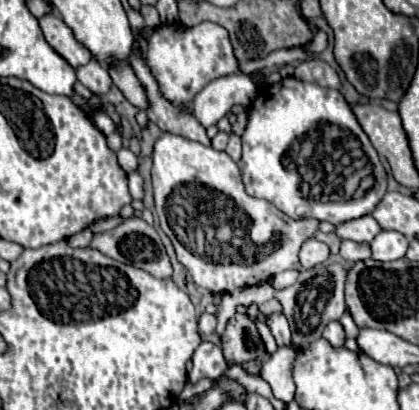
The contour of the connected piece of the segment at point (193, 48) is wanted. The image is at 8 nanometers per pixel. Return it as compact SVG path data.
M200 22L198 26L192 26L192 28L186 28L182 24L158 26L150 36L146 62L154 78L158 78L162 96L168 102L174 102L174 106L182 106L182 110L190 110L194 96L208 82L222 76L230 76L230 74L242 74L226 28L214 22Z

